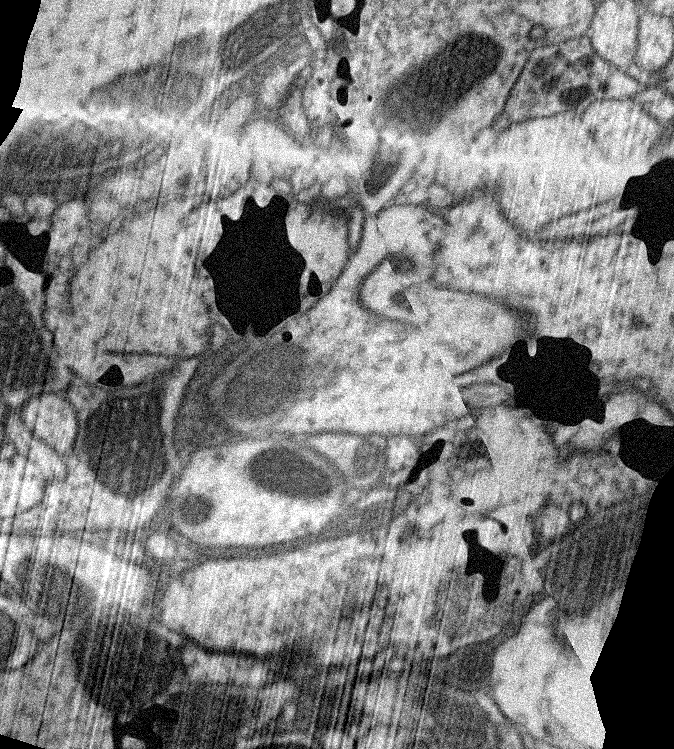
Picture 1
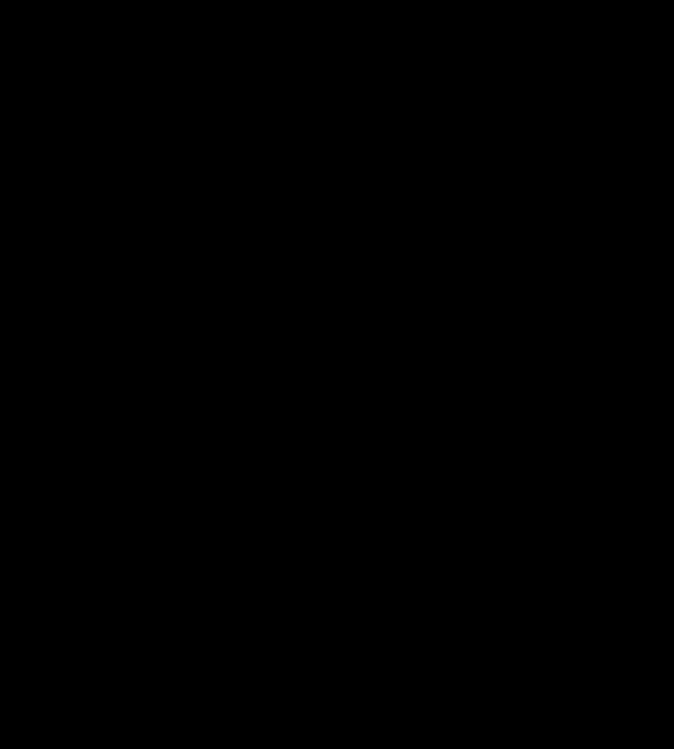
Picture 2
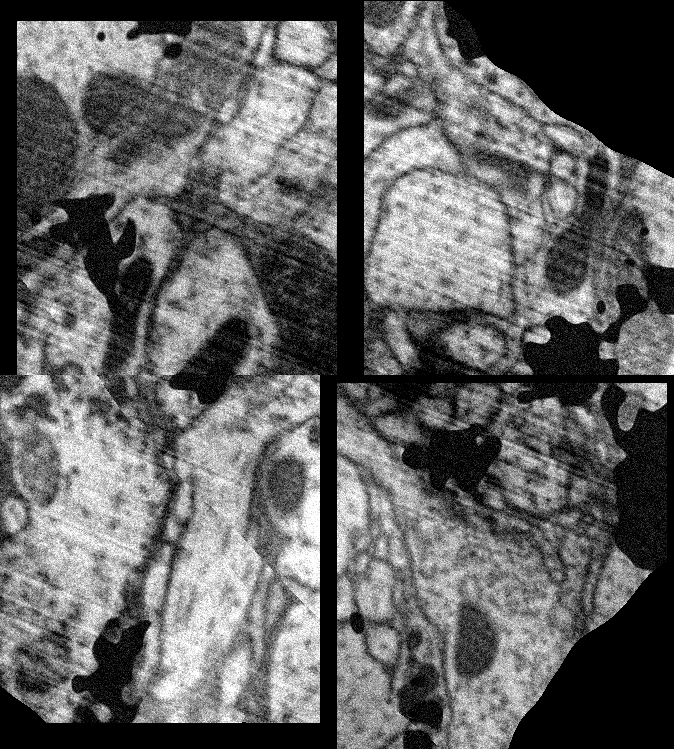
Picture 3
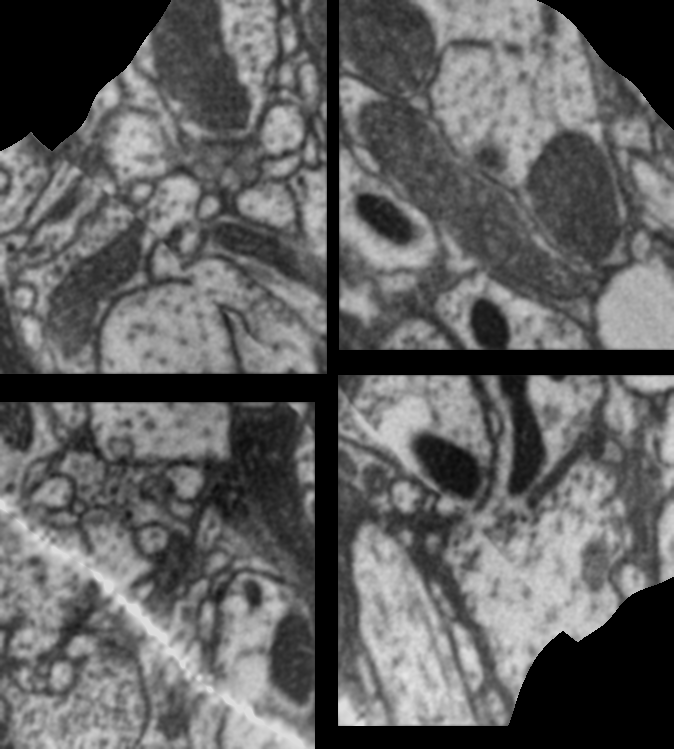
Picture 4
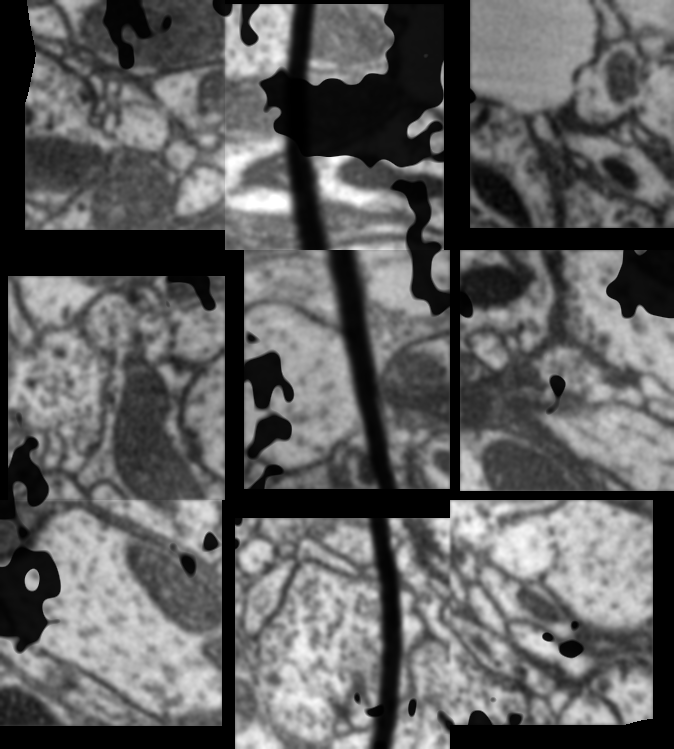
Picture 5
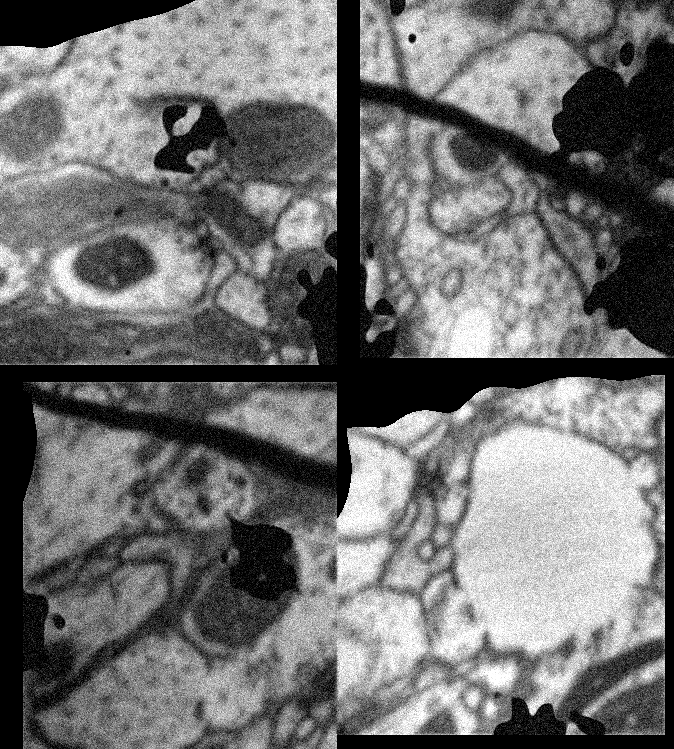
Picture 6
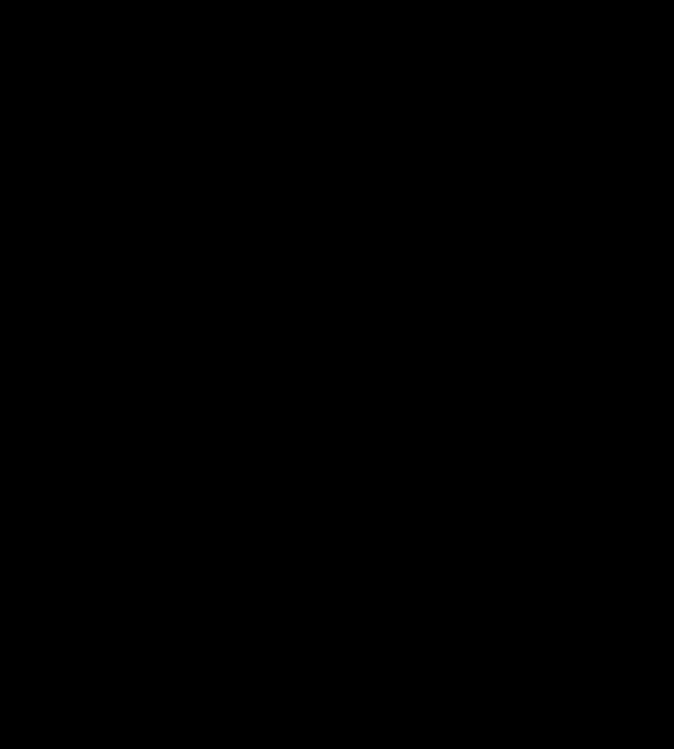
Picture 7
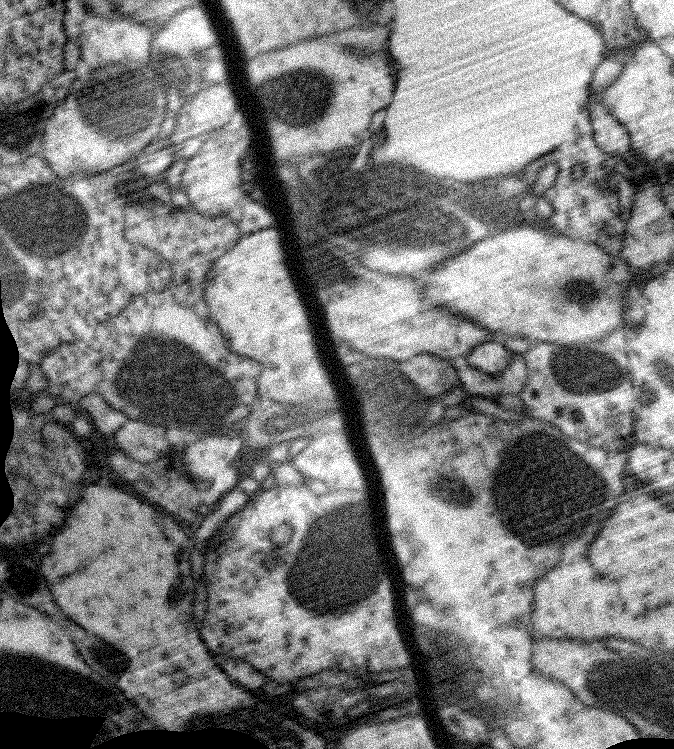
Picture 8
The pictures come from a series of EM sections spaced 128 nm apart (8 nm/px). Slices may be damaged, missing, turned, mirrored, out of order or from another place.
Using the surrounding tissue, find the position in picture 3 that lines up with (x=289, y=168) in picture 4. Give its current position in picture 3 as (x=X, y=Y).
(x=300, y=72)

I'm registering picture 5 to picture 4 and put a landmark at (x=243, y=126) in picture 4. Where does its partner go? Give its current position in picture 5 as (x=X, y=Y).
(x=111, y=165)

